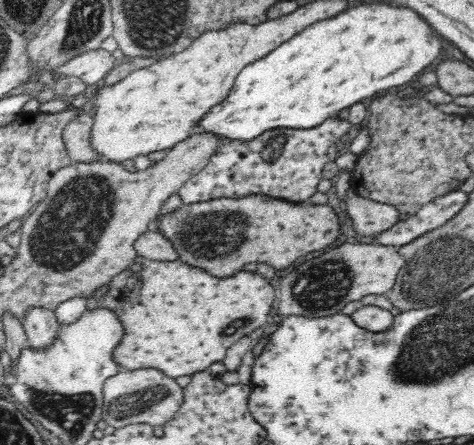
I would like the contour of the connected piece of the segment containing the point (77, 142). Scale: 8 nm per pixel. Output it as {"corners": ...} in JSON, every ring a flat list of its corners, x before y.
{"corners":[[84,112,66,125,62,136,65,138,66,150,73,162,95,163,105,160,91,144,93,124,94,119]]}

